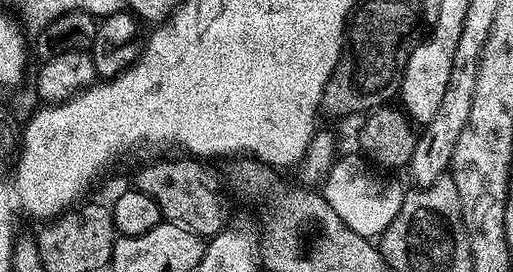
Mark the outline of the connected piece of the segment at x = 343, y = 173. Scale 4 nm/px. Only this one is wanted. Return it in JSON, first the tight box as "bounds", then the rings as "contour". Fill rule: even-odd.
{"bounds":[322,160,405,239],"contour":[[[363,160],[360,161],[333,161],[332,168],[323,178],[322,192],[326,203],[334,207],[334,215],[338,215],[338,219],[342,219],[342,223],[346,223],[350,231],[369,239],[376,239],[387,231],[394,215],[398,215],[404,202],[405,190],[400,189],[398,182],[383,177],[388,175],[369,167]]]}

